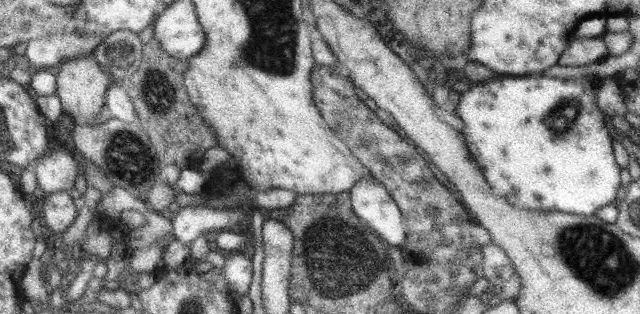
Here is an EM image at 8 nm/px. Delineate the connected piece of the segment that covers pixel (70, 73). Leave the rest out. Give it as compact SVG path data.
M93 54L85 58L72 58L60 63L55 69L55 94L61 103L61 110L70 116L71 120L79 120L83 124L93 124L99 117L104 106L104 98L112 77L103 72Z

